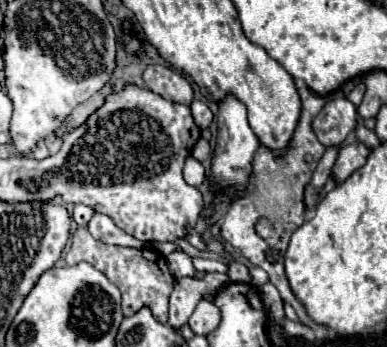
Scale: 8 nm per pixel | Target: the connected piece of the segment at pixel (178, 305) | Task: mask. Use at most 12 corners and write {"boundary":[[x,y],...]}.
{"boundary":[[228,274],[178,278],[168,324],[180,330],[204,296],[230,284]]}

